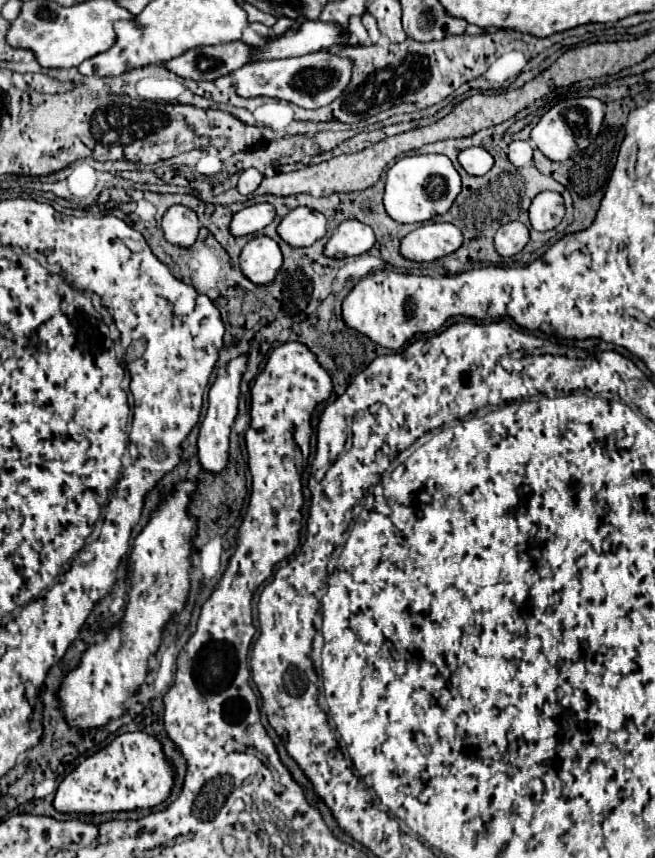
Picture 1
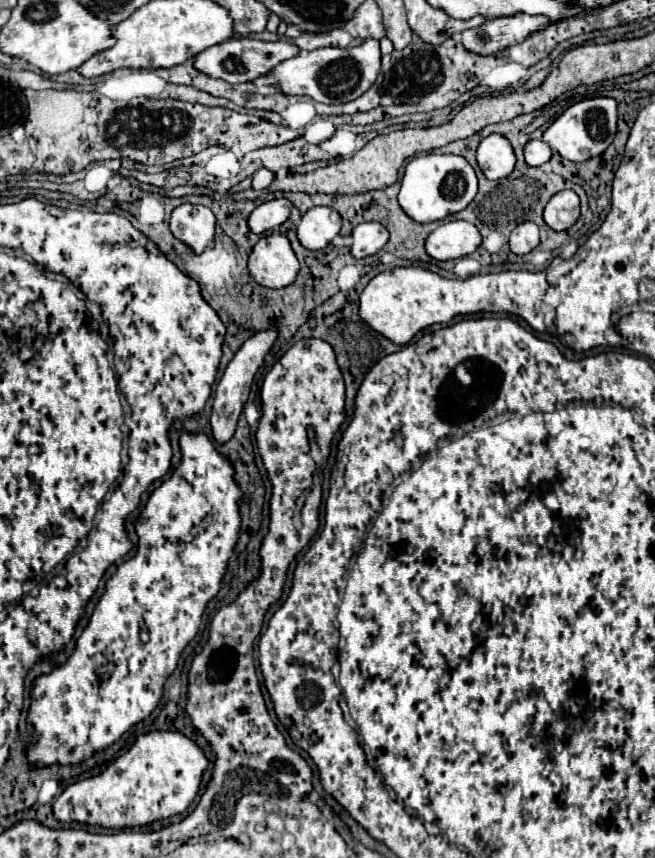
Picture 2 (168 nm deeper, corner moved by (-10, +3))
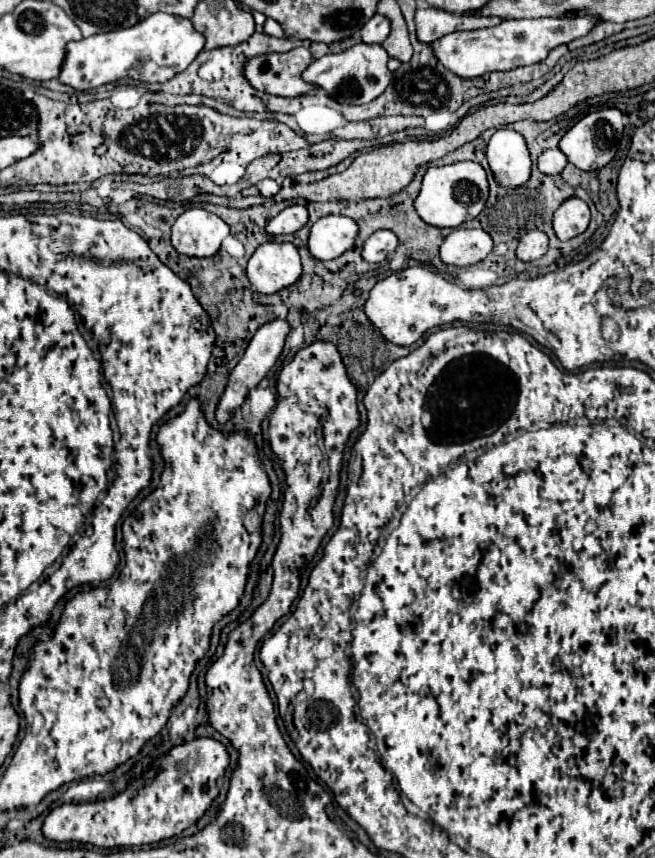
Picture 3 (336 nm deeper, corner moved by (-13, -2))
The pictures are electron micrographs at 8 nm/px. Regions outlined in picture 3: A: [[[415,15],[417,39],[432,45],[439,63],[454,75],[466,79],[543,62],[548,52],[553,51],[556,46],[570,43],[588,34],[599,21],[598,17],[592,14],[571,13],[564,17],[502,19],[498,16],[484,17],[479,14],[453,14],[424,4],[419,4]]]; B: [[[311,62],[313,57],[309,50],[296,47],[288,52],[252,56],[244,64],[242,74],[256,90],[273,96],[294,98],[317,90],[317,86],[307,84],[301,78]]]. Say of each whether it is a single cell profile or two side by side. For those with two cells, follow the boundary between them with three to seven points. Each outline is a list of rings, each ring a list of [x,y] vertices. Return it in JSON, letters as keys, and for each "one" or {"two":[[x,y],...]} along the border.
{"A":{"two":[[502,19],[499,23],[492,26],[452,31],[436,39],[432,44]]},"B":"one"}

